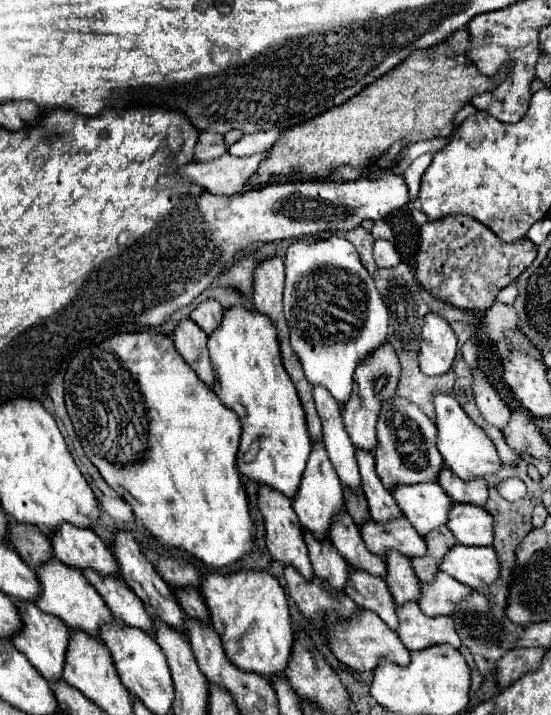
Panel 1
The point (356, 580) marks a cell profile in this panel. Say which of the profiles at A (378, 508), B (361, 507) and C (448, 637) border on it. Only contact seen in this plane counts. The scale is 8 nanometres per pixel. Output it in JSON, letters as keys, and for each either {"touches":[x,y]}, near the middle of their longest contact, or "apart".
{"A":"apart","B":"apart","C":{"touches":[397,617]}}

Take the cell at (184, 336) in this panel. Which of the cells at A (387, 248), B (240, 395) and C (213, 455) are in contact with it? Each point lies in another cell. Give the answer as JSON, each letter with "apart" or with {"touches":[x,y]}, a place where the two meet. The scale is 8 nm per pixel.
{"A":"apart","B":{"touches":[210,360]},"C":{"touches":[188,364]}}

